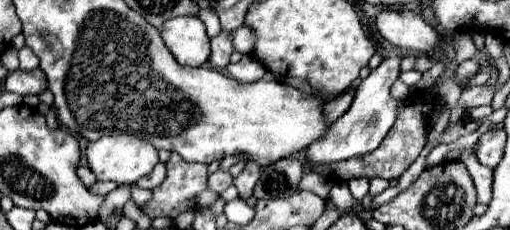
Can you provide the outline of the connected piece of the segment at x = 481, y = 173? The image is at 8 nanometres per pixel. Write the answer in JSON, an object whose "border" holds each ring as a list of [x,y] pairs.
{"border":[[[465,149],[463,153],[461,153],[461,157],[459,157],[465,165],[467,165],[467,169],[469,169],[469,175],[473,177],[473,181],[475,181],[475,187],[477,187],[477,199],[479,199],[479,203],[489,203],[491,201],[491,185],[493,185],[493,169],[487,169],[487,167],[483,167],[477,159],[475,159],[475,155],[471,153],[471,149]]]}

